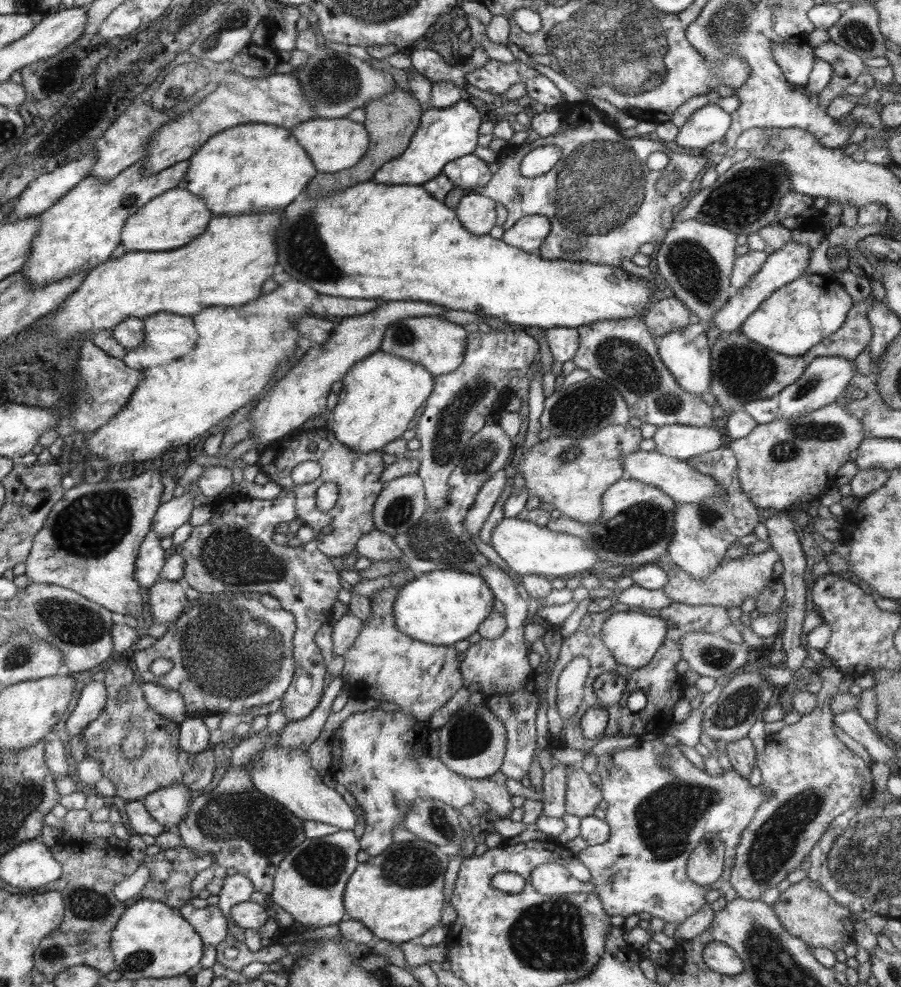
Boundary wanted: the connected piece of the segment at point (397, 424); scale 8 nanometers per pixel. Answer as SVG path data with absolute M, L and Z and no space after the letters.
M380 349L361 362L358 366L354 364L342 380L340 399L326 428L334 432L341 444L357 452L370 453L381 451L388 442L402 437L416 410L433 395L436 378L424 366Z

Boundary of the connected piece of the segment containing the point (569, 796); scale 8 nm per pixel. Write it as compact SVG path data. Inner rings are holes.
M566 764L566 796L565 796L565 811L569 815L586 818L586 816L592 816L596 814L594 810L598 808L600 800L602 800L602 794L600 794L600 788L596 788L590 780L590 776L584 772L584 770L574 770L574 767L578 767L578 764Z

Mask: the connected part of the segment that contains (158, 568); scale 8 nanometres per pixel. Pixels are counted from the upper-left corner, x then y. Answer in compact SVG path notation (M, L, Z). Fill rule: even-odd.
M149 532L138 551L136 576L142 588L149 589L161 580L161 572L170 552L162 548L160 541L156 532Z

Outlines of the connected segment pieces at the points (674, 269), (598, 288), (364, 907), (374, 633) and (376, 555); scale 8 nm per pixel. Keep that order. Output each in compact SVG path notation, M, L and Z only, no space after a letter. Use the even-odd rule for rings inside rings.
M696 219L675 221L672 230L665 236L656 254L656 266L667 280L674 296L690 309L694 320L706 322L714 319L714 315L728 303L728 298L733 298L738 292L730 284L736 258L734 248L736 233L733 230Z
M367 181L348 188L346 192L332 192L328 196L320 198L308 198L310 194L305 190L301 192L302 196L290 204L290 208L284 208L284 222L278 230L278 264L290 274L293 279L301 280L308 285L312 285L317 292L328 294L330 296L339 296L340 298L362 298L364 300L374 300L382 298L384 301L420 301L428 304L438 304L448 310L466 310L484 318L498 318L504 322L512 322L518 326L524 326L526 329L537 326L538 328L547 329L550 327L566 327L578 329L582 326L588 326L594 322L602 320L622 320L622 318L634 318L634 316L643 316L650 309L648 302L652 304L660 297L659 291L654 292L650 289L650 284L646 279L640 279L636 275L632 276L628 271L620 267L610 266L609 264L592 263L590 261L554 259L546 260L537 253L526 252L525 249L516 248L514 245L506 244L502 239L492 238L488 235L478 235L471 233L469 229L461 223L456 209L450 208L445 201L436 200L430 196L430 192L422 185L412 184L376 184L376 181Z
M422 839L393 843L383 854L362 862L346 887L346 911L362 922L375 939L400 944L414 942L440 925L444 904L444 872L448 856L436 844Z
M392 586L369 598L371 617L364 622L356 642L343 655L346 662L339 677L355 699L392 702L414 719L429 722L434 710L446 704L452 694L462 688L461 666L456 660L454 646L426 644L398 628L394 606L401 590L402 586Z
M376 529L367 532L362 535L362 538L358 539L357 550L360 556L365 556L372 562L400 559L406 552L394 540L394 536Z

